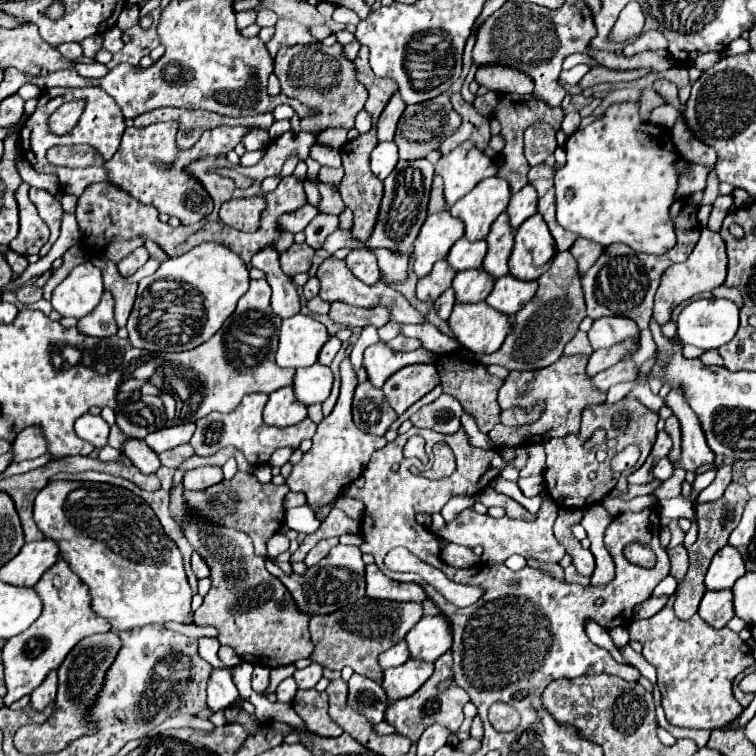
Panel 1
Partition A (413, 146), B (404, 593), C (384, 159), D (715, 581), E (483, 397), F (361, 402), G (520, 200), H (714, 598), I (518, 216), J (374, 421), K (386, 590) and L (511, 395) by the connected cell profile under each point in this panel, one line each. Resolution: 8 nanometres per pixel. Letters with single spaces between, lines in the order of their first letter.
A
B K
C
D
E
F J
G I
H
L

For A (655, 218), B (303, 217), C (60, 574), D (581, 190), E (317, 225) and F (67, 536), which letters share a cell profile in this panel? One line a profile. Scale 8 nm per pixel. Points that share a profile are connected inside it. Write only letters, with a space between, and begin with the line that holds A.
A D
B
C
E
F

